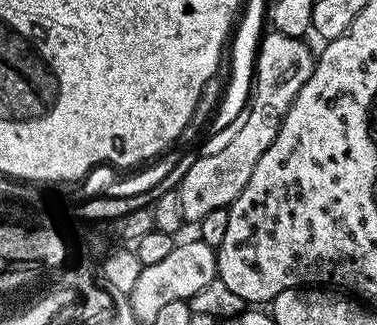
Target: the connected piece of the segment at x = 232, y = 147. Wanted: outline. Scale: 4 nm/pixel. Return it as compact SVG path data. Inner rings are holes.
M272 30L264 33L257 51L251 103L244 113L243 127L239 134L218 152L205 152L201 157L197 156L176 189L186 221L200 222L207 214L211 214L211 210L228 208L235 198L239 198L243 186L247 186L251 179L259 158L263 158L263 154L267 154L267 146L275 142L283 126L283 118L287 110L291 110L303 82L311 78L315 52L305 43L304 39Z

